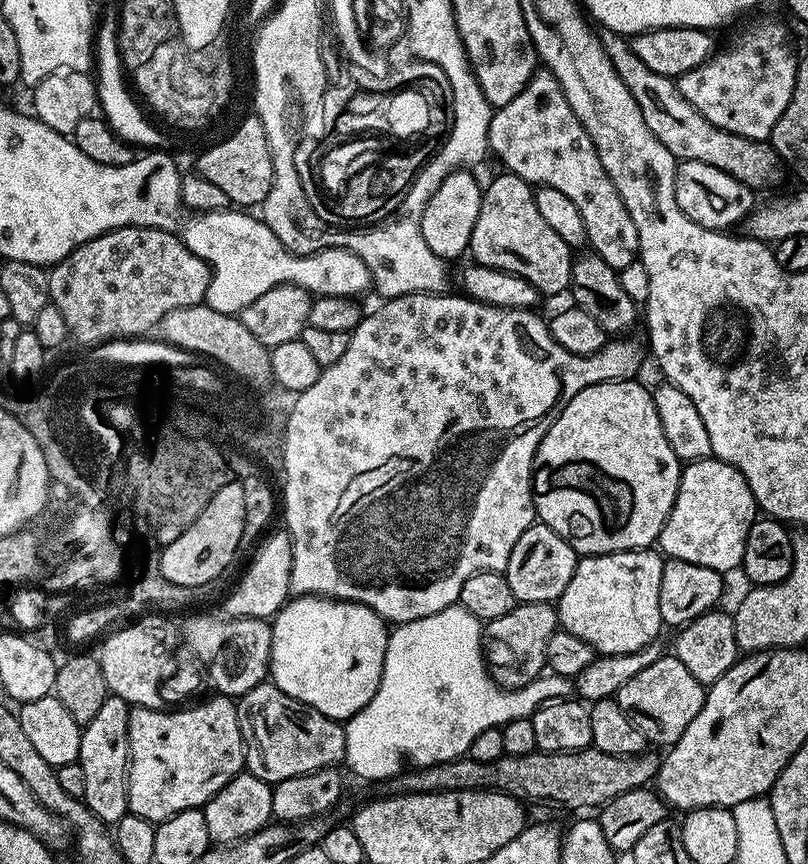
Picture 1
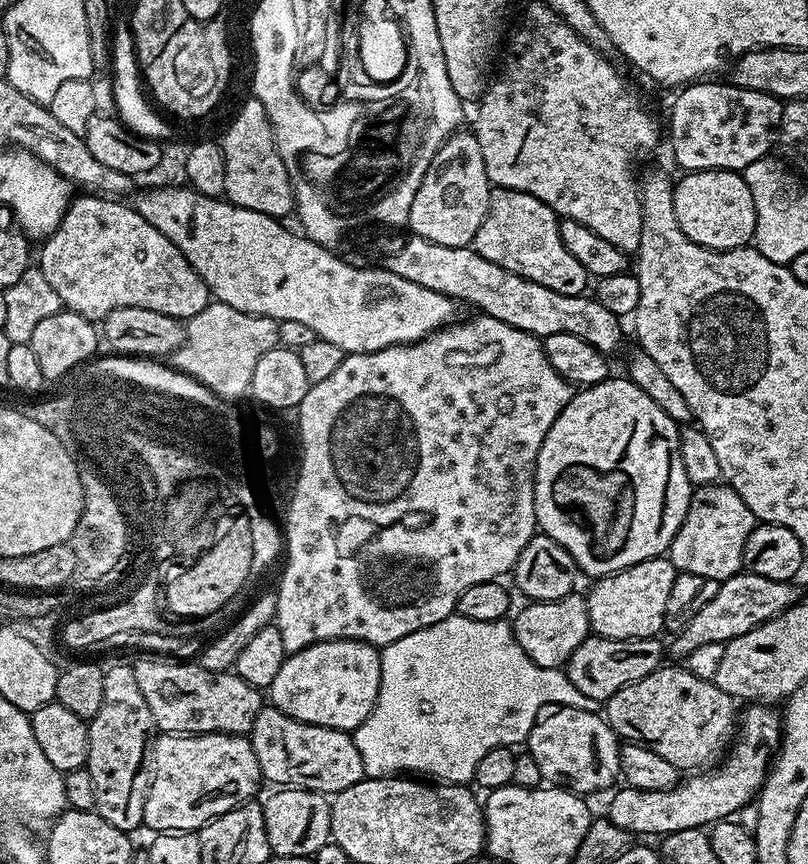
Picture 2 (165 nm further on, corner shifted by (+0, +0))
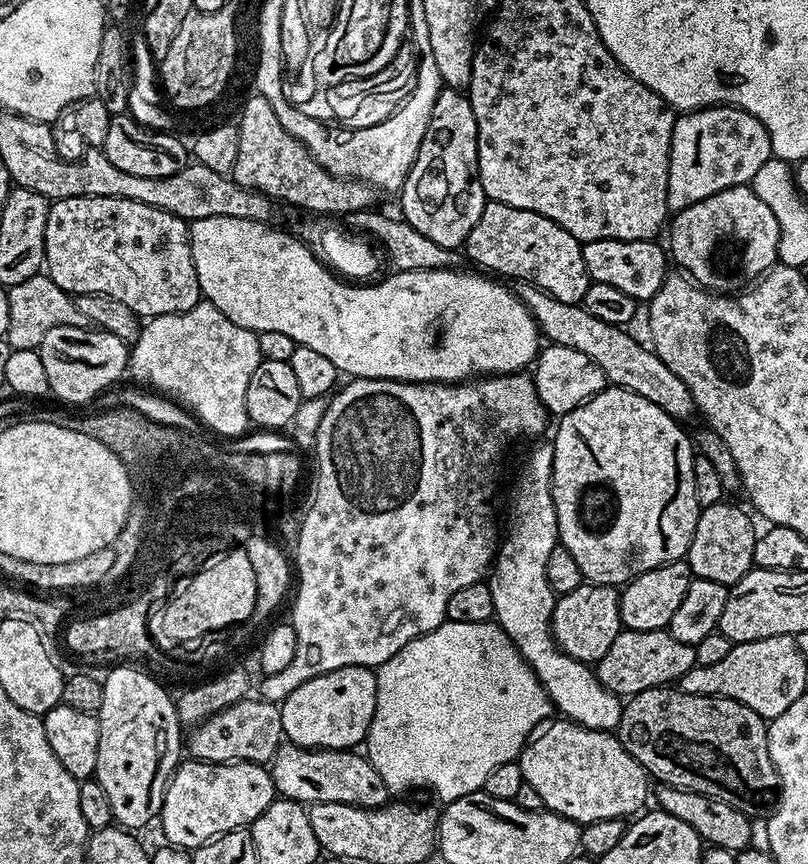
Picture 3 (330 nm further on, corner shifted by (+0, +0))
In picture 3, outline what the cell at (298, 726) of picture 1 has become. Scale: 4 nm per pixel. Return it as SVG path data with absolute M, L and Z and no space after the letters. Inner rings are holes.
M284 742L270 761L272 781L283 799L298 800L305 806L342 802L355 808L383 808L390 800L386 782L367 755L358 753L347 748L303 748Z

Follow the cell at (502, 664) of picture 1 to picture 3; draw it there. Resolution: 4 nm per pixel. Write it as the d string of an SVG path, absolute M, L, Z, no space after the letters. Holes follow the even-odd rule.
M582 583L578 590L559 597L552 611L552 636L560 651L589 666L595 665L610 650L621 630L620 592L610 584Z

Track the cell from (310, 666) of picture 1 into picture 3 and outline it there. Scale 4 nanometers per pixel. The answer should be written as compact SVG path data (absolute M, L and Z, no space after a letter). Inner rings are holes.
M342 666L342 670L330 670L326 674L318 674L318 678L310 678L310 682L302 682L302 686L298 686L298 690L290 693L280 704L282 730L287 743L303 748L355 749L365 743L376 713L377 698L376 672L362 666Z

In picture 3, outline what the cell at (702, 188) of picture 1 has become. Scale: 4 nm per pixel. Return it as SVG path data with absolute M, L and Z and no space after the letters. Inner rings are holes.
M741 186L727 188L718 194L710 194L710 198L702 198L702 202L694 202L694 206L686 206L675 213L670 220L672 237L666 240L673 261L681 264L683 271L699 287L707 288L717 294L732 294L744 290L760 279L773 264L777 263L779 242L778 219L770 207L758 198L751 187Z

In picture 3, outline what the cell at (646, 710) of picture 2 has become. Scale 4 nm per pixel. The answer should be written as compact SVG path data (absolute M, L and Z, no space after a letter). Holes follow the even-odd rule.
M678 686L642 690L621 707L616 737L653 781L730 802L750 818L776 807L780 776L770 758L768 724L742 702L686 694Z

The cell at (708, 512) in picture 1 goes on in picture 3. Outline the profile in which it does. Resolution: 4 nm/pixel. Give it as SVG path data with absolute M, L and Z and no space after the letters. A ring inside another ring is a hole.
M728 503L711 504L700 509L686 563L693 577L731 586L737 584L754 566L752 559L758 532L752 529L752 520L742 509Z

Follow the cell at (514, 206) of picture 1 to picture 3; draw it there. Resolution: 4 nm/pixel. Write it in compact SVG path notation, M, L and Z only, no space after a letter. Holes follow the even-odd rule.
M488 200L485 203L482 218L474 222L474 230L470 230L466 242L462 245L462 252L467 259L469 256L477 264L475 265L477 269L487 270L489 273L497 272L497 274L492 273L497 277L513 276L516 282L532 284L546 294L558 298L558 302L580 304L590 283L586 262L582 258L582 244L581 241L574 238L574 234L562 230L562 226L558 226L553 220L542 214L506 206L502 202Z

